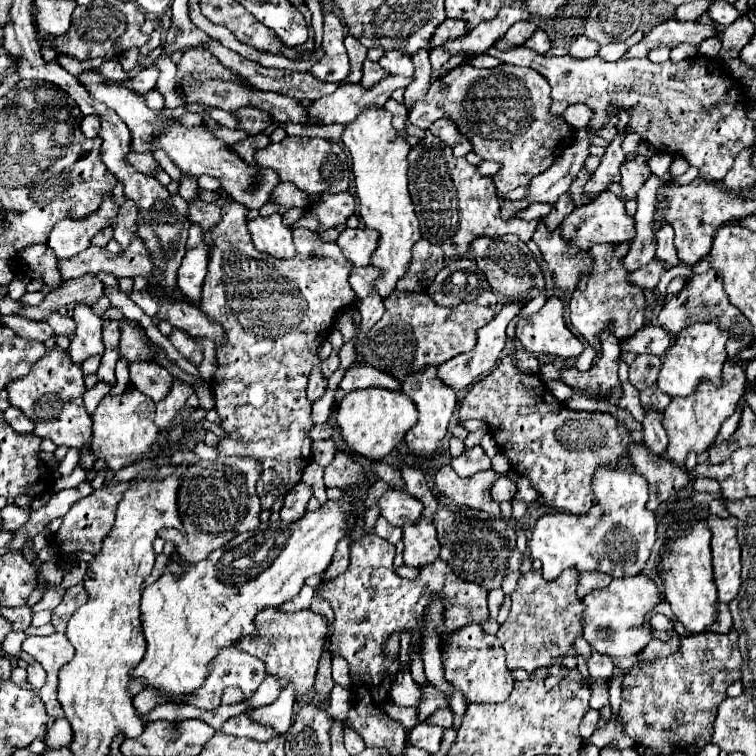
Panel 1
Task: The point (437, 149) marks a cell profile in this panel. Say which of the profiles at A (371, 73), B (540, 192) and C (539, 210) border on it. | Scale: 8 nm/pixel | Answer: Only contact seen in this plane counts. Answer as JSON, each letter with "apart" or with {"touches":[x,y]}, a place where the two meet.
{"A":"apart","B":{"touches":[502,216]},"C":{"touches":[527,219]}}

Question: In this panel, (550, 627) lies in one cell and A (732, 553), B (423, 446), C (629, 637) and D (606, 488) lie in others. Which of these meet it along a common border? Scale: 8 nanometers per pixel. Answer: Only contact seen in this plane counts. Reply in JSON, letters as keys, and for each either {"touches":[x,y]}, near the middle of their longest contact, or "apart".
{"A":"apart","B":"apart","C":{"touches":[583,616]},"D":{"touches":[558,576]}}

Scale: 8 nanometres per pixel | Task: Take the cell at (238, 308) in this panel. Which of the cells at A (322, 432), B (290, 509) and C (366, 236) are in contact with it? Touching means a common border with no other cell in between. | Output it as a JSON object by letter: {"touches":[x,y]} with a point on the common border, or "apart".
{"A":{"touches":[308,436]},"B":{"touches":[293,487]},"C":{"touches":[344,255]}}

